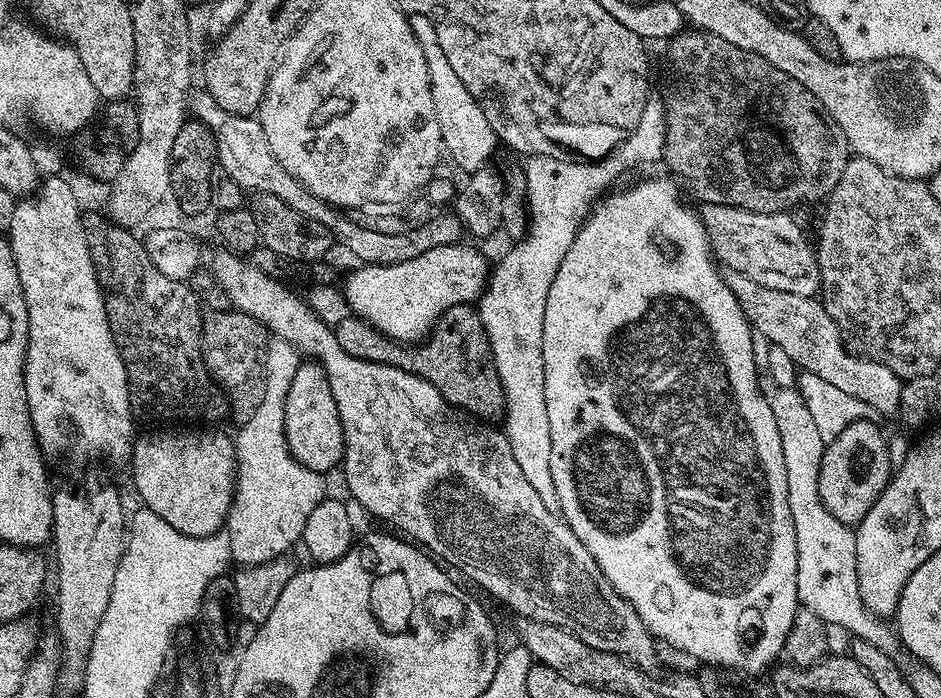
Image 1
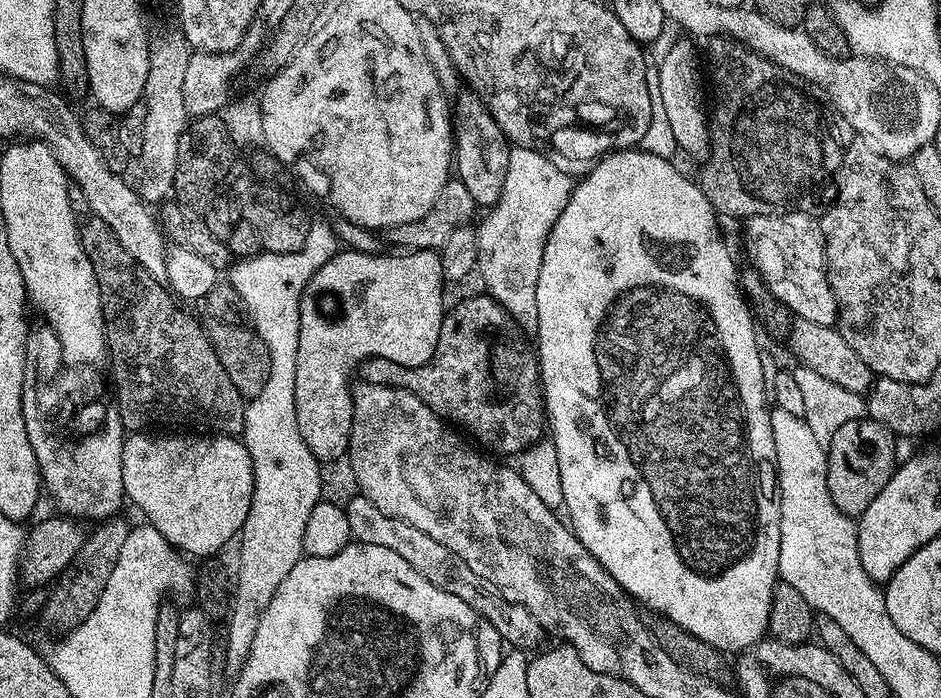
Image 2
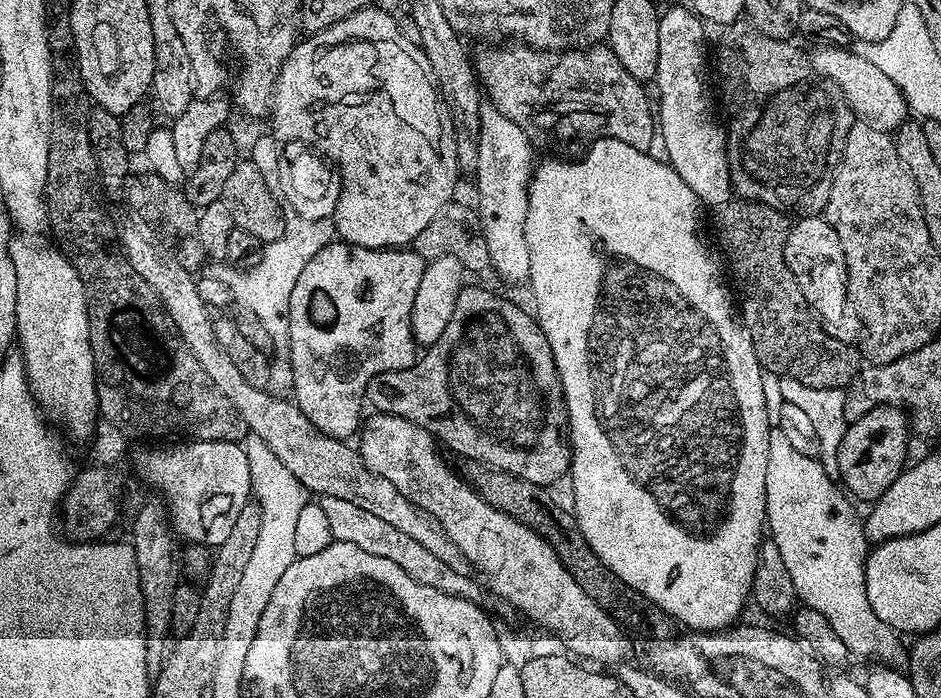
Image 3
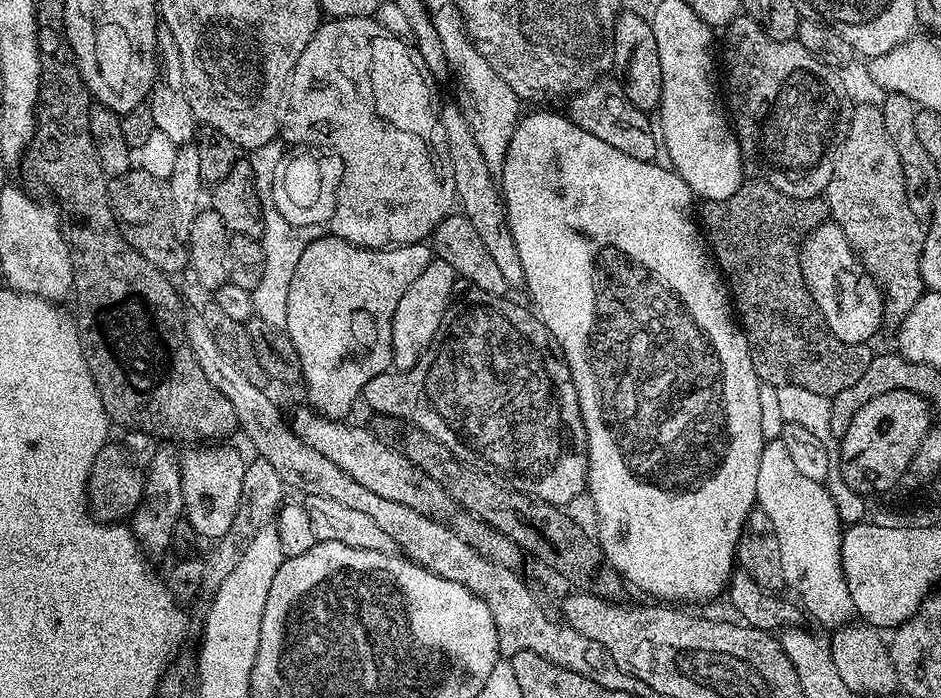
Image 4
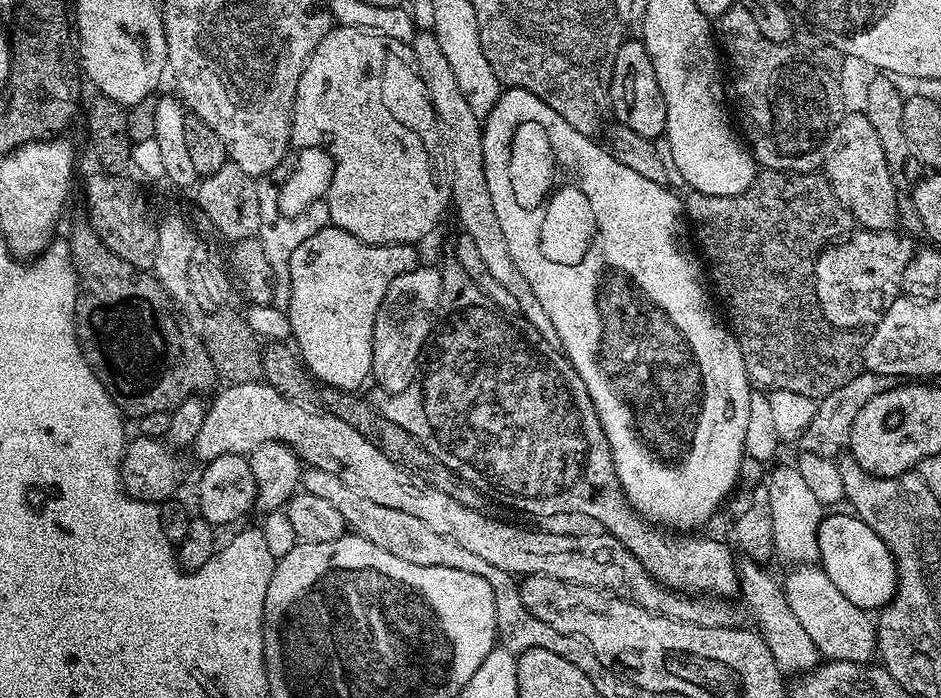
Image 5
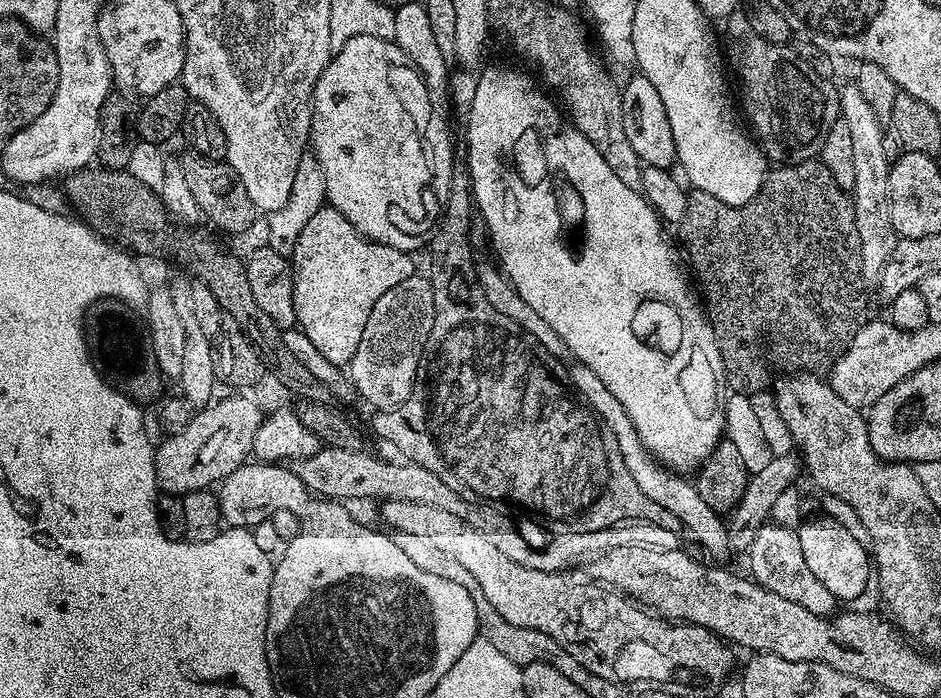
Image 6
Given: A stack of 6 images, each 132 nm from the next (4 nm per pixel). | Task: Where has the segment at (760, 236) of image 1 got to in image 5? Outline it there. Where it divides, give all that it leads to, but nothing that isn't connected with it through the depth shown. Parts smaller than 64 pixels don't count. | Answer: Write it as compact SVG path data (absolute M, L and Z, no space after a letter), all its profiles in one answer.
M857 231L839 242L833 242L816 258L816 296L820 300L822 314L836 328L868 330L876 325L890 310L890 306L902 294L904 271L912 260L914 245L908 236L895 236L895 231Z

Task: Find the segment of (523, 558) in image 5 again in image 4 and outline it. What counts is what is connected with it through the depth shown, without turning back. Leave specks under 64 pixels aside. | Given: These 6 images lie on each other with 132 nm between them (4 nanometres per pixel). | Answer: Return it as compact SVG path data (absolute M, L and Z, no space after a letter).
M303 406L290 416L290 427L301 438L320 454L326 454L336 466L346 474L350 474L356 482L362 482L366 490L374 490L382 498L390 498L392 502L402 502L424 516L433 518L443 517L443 512L450 505L447 490L434 478L418 470L397 449L383 444L372 433L371 427L351 428L344 424L343 419L332 420L328 416L321 416L311 407Z

